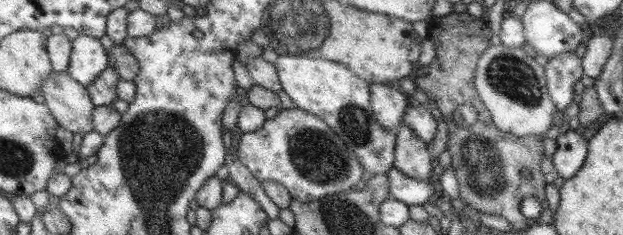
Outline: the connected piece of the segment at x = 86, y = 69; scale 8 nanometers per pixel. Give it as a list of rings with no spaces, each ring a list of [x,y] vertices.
[[[81,34],[74,40],[73,50],[68,71],[82,85],[93,84],[110,67],[110,53],[99,37]]]

